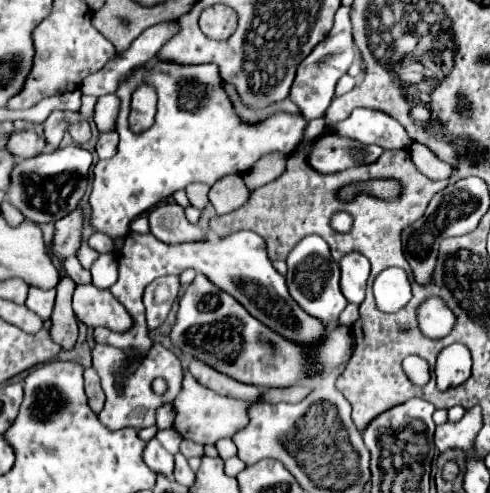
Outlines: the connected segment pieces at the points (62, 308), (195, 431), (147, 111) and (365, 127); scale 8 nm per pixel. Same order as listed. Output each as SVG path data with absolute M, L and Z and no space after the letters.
M67 276L61 278L57 284L57 300L51 316L51 340L61 344L61 350L71 350L77 342L77 320L75 312L71 308L71 296L75 290L75 282L71 282Z
M189 370L183 372L183 388L177 394L177 398L173 400L173 408L175 408L175 424L173 428L185 438L185 440L193 440L197 444L207 442L207 444L215 444L219 438L229 438L233 436L239 428L243 428L247 424L247 406L251 406L251 402L243 402L243 400L235 400L229 396L221 396L205 386L201 386Z
M139 84L139 88L135 88L129 112L129 128L133 132L143 132L153 124L155 102L157 102L157 92L151 84Z
M355 108L349 118L333 128L333 132L363 144L377 144L383 150L399 150L411 146L405 128L395 118L369 108Z

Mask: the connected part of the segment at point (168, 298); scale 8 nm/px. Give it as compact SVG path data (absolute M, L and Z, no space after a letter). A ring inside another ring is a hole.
M163 276L153 280L145 288L143 304L147 308L147 330L155 330L167 318L175 298L179 292L179 278L177 276Z

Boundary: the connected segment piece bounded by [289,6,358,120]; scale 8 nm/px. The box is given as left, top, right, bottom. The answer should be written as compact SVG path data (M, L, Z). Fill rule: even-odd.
M341 6L335 14L335 24L331 28L331 32L327 34L327 38L323 42L319 42L313 52L299 64L297 68L297 76L295 82L291 86L291 94L289 98L299 106L301 116L305 120L313 120L313 118L321 118L325 114L325 110L331 104L331 98L335 94L335 84L337 80L349 70L351 62L358 55L358 50L351 38L351 22L349 22L349 8Z

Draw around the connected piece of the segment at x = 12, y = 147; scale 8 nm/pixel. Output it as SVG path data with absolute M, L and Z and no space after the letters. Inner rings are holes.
M23 130L23 132L9 134L5 148L17 158L31 158L43 152L45 140L37 136L33 130Z

